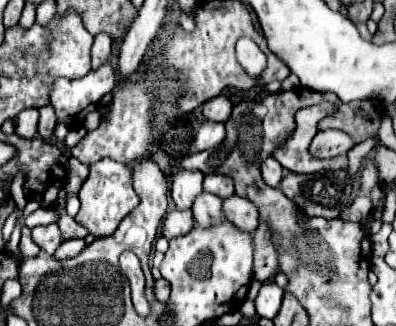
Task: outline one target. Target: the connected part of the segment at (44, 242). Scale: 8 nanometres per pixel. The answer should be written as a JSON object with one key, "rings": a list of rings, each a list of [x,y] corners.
{"rings":[[[48,224],[48,226],[36,226],[36,228],[32,228],[32,238],[34,238],[34,242],[46,254],[54,254],[54,250],[58,248],[58,244],[62,242],[58,224]]]}

